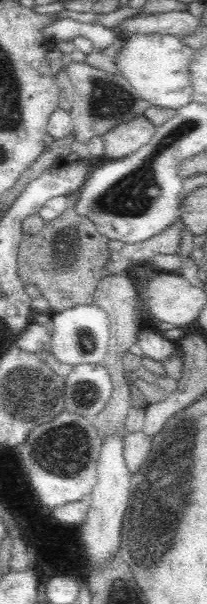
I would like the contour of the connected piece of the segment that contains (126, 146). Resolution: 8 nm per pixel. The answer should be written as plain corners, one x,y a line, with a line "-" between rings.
144,115
123,122
102,135
104,156
112,160
127,157
149,143
158,126
153,125

